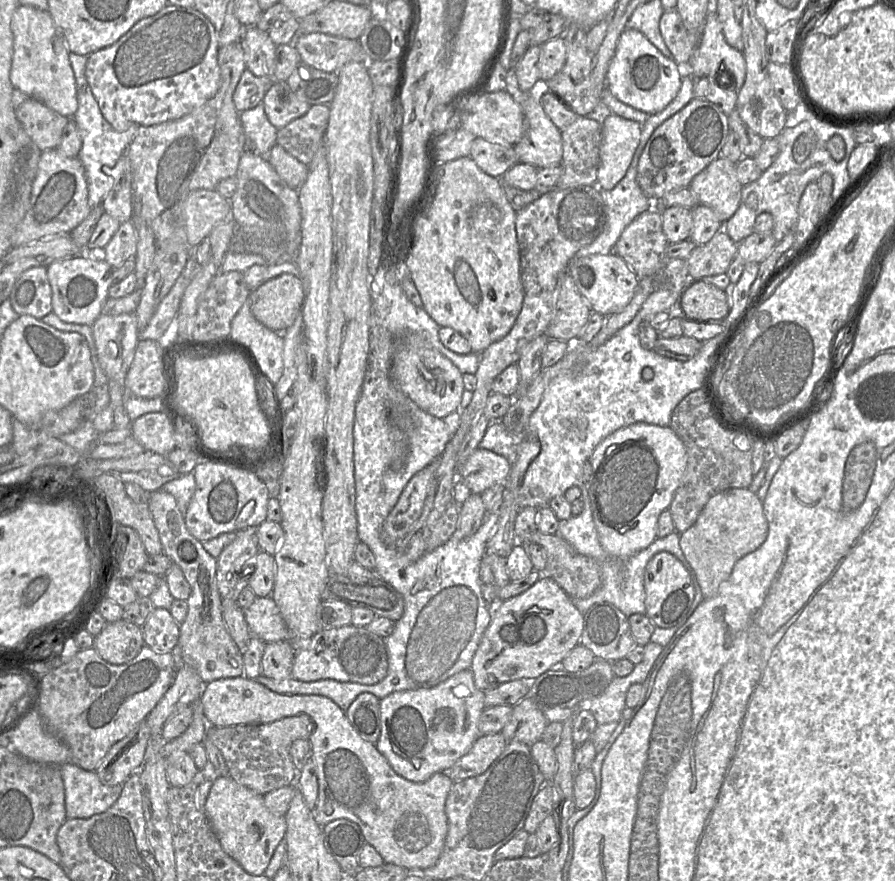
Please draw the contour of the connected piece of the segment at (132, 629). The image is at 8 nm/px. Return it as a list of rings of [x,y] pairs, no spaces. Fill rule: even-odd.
[[[123,619],[107,623],[101,633],[94,637],[93,645],[105,661],[114,665],[131,661],[143,646],[142,628]]]

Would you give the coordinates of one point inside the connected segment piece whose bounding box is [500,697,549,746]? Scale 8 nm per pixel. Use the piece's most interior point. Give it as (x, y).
(527, 724)

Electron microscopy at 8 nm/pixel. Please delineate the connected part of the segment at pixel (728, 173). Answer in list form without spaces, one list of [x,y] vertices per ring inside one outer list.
[[[718,158],[692,179],[689,189],[698,197],[700,204],[712,208],[722,222],[728,220],[741,204],[741,190],[736,163]]]

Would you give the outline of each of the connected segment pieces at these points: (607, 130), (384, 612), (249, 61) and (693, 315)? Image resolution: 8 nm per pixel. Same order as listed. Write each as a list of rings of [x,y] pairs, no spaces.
[[[611,114],[602,122],[602,142],[597,171],[600,189],[613,189],[625,176],[639,145],[642,125]]]
[[[329,569],[330,577],[327,581],[326,587],[321,595],[322,601],[338,599],[347,602],[351,607],[362,607],[371,610],[376,617],[388,618],[394,622],[399,620],[404,612],[404,600],[403,597],[395,591],[389,584],[385,581],[378,579],[373,579],[367,584],[355,584],[352,583],[347,576],[339,576],[335,574],[331,574],[331,570]]]
[[[255,26],[244,29],[241,38],[246,69],[257,77],[269,78],[274,81],[276,45],[267,32]]]
[[[694,280],[679,296],[681,314],[691,320],[726,318],[730,298],[724,289],[702,280]]]

